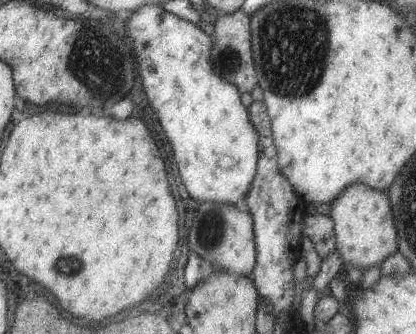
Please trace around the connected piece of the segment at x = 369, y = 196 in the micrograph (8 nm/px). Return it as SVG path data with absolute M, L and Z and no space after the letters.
M353 182L345 186L332 201L329 202L329 216L334 230L335 248L339 252L342 266L355 266L359 270L367 270L369 266L379 266L385 258L397 251L397 232L393 226L393 216L389 208L389 200L385 194L361 184Z

